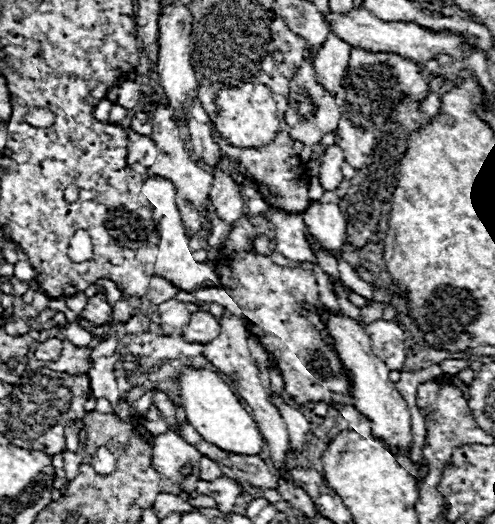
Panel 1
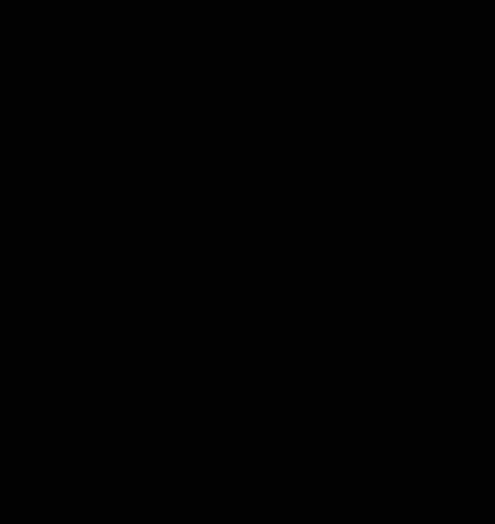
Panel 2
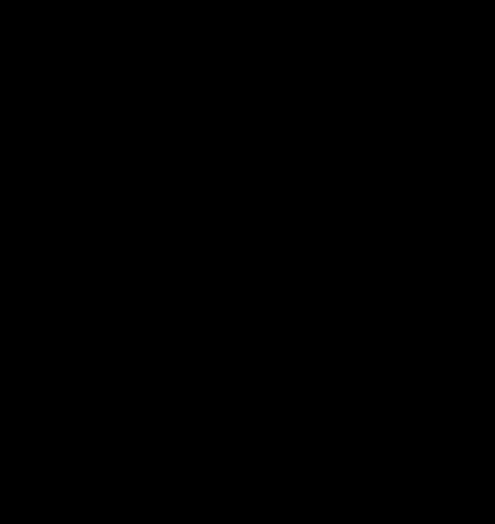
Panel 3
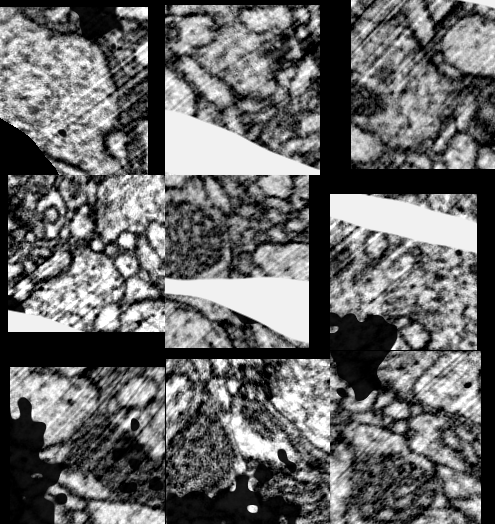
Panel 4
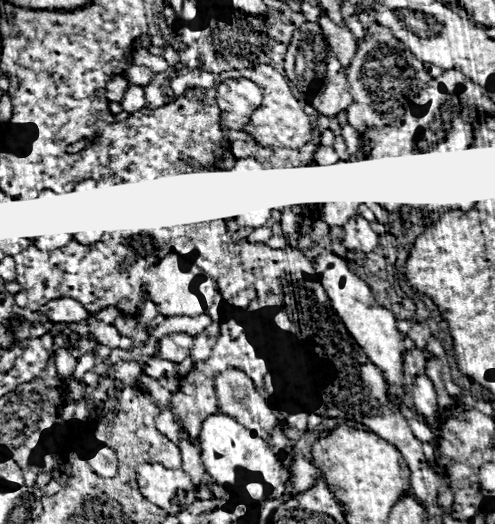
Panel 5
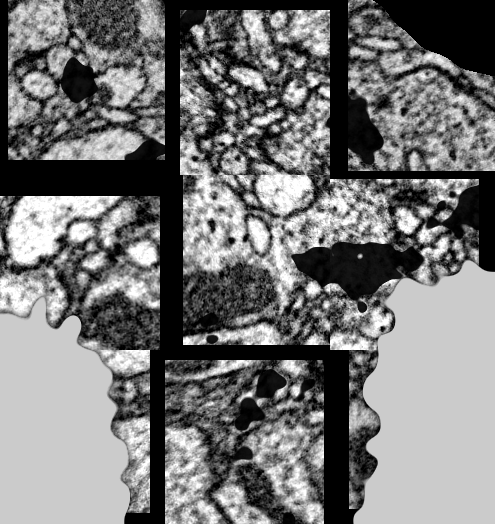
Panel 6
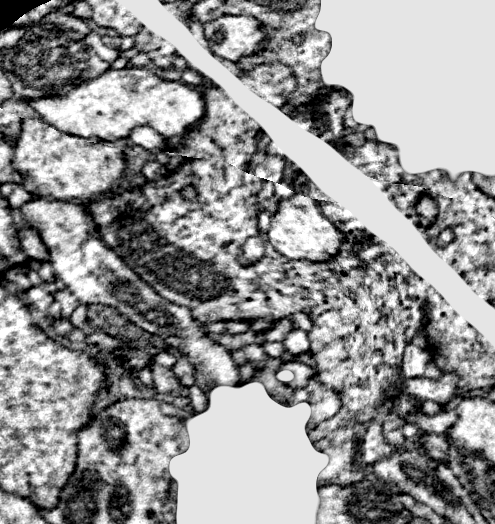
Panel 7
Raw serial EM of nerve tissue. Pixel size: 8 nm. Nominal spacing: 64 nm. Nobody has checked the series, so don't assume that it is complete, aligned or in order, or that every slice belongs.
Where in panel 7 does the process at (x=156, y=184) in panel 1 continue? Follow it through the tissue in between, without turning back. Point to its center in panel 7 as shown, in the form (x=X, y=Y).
(x=301, y=232)

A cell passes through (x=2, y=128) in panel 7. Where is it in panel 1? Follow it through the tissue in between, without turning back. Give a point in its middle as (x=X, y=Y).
(x=373, y=394)

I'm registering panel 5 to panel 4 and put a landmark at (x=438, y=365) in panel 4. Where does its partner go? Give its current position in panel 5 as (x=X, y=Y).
(x=271, y=146)

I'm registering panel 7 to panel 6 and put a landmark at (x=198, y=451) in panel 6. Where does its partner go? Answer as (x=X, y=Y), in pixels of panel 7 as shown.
(x=96, y=393)

